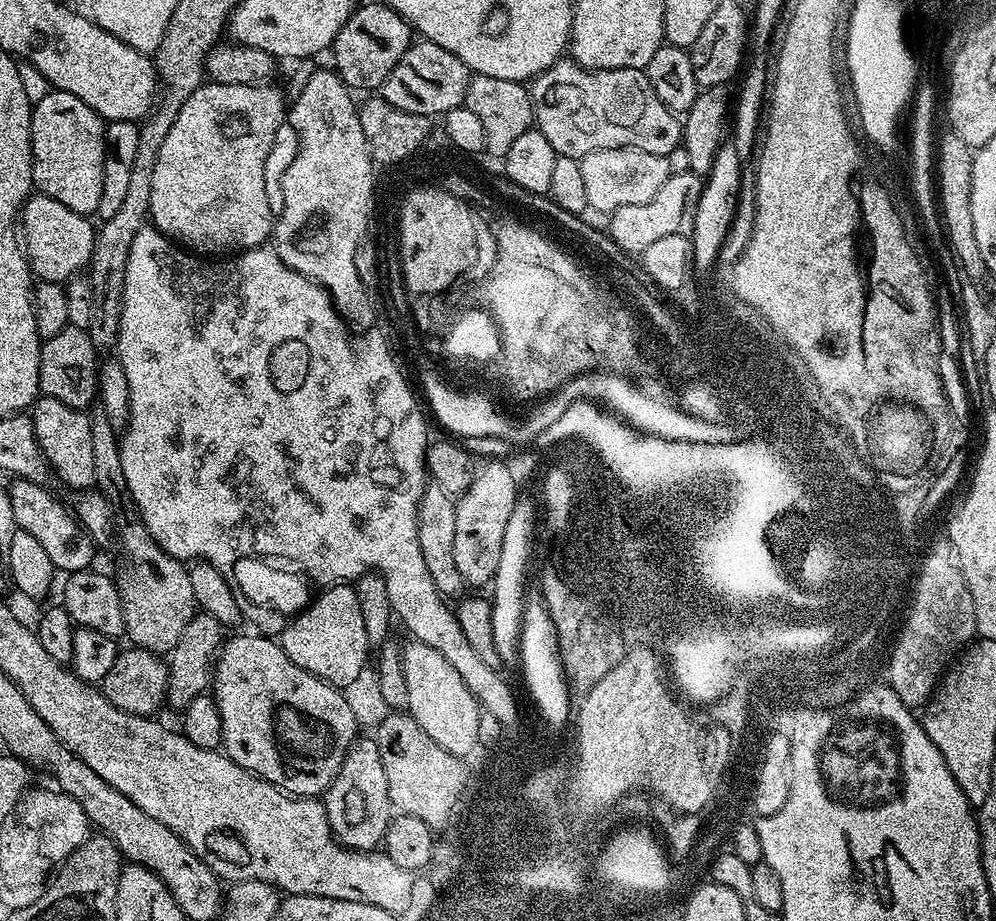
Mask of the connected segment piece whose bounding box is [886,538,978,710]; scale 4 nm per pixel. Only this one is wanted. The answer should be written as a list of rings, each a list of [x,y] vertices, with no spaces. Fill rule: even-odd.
[[[940,538],[926,552],[927,548],[916,576],[912,606],[907,609],[905,629],[895,637],[886,660],[887,683],[913,710],[931,700],[946,669],[978,636],[974,598],[970,598],[954,546],[947,538]]]

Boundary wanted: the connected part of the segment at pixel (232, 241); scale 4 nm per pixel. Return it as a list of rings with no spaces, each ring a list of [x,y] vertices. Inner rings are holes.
[[[205,82],[200,85],[190,98],[178,110],[178,118],[174,118],[174,126],[170,126],[170,134],[166,134],[166,142],[162,142],[162,150],[158,150],[158,162],[154,162],[154,182],[150,190],[150,207],[148,215],[151,227],[157,228],[169,240],[189,249],[197,248],[200,254],[232,254],[237,250],[251,250],[259,248],[264,240],[274,232],[274,204],[268,201],[268,192],[264,189],[264,167],[268,164],[268,155],[272,152],[272,143],[276,140],[276,131],[286,120],[286,100],[271,83],[262,84],[213,84]]]

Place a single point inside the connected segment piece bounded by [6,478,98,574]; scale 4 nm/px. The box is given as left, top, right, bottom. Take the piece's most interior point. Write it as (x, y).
(41, 514)

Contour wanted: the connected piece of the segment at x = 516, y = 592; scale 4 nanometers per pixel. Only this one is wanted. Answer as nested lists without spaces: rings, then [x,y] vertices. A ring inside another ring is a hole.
[[[521,493],[515,502],[514,507],[510,512],[510,518],[506,522],[506,531],[503,535],[502,550],[499,552],[499,564],[496,567],[496,576],[493,580],[494,598],[491,599],[492,614],[491,621],[493,623],[494,646],[498,651],[498,656],[501,665],[506,669],[514,668],[514,670],[521,667],[520,660],[520,640],[522,634],[522,618],[524,610],[524,597],[526,593],[526,568],[530,558],[530,546],[532,544],[532,534],[534,532],[534,522],[536,520],[536,504],[538,508],[538,500],[530,495]]]

